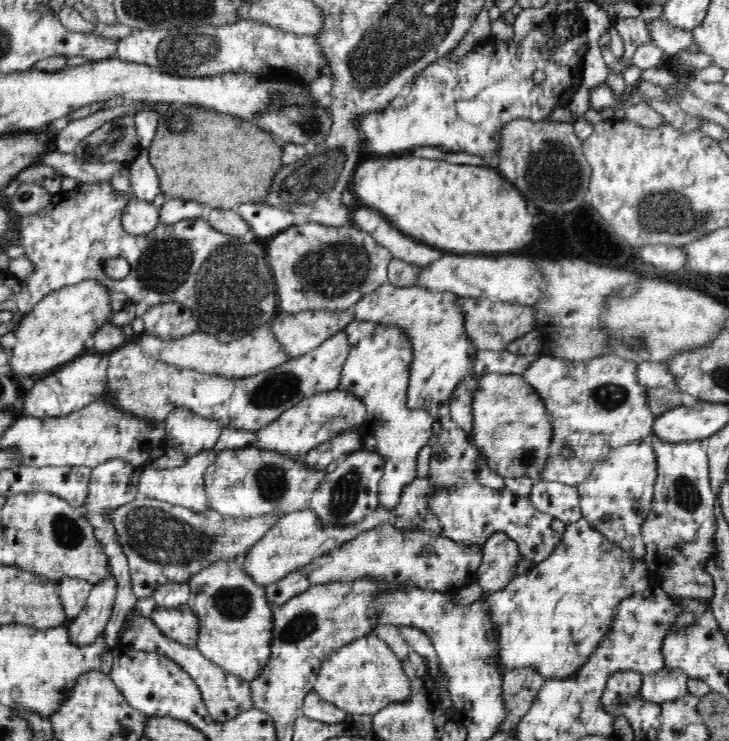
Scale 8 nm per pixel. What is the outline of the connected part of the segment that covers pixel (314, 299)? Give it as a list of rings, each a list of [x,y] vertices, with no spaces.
[[[315,222],[295,225],[284,229],[270,239],[268,248],[268,266],[272,268],[276,280],[278,308],[280,312],[297,313],[312,310],[352,310],[363,296],[388,281],[388,264],[393,254],[384,246],[380,246],[373,236],[356,226],[329,227]]]

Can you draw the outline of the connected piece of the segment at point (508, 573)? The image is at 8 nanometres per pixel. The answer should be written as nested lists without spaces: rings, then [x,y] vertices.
[[[492,533],[483,546],[482,564],[478,566],[478,585],[484,595],[505,588],[517,572],[520,556],[516,541],[506,533]]]

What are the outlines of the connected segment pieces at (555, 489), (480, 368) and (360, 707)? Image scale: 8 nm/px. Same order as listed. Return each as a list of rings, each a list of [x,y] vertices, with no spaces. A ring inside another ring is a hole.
[[[540,480],[533,484],[529,497],[536,509],[563,523],[578,522],[583,517],[576,486]]]
[[[478,349],[476,360],[474,360],[474,371],[476,375],[485,375],[488,373],[520,374],[537,362],[543,354],[532,356],[514,355],[512,352],[488,351]]]
[[[368,633],[330,653],[318,670],[314,688],[318,696],[349,714],[373,716],[392,702],[404,702],[410,696],[410,681],[402,662],[386,642]]]

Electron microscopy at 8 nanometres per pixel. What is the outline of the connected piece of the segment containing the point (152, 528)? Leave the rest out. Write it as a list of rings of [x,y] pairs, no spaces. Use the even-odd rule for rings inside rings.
[[[139,495],[108,516],[128,559],[132,590],[137,599],[149,598],[160,585],[187,583],[202,568],[218,560],[242,558],[283,516],[227,517],[214,509],[196,512],[184,506]]]

